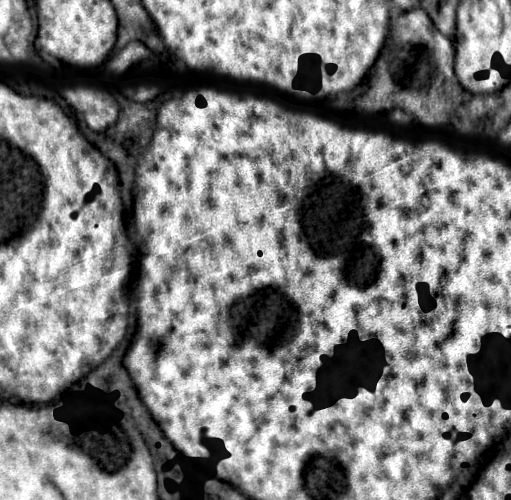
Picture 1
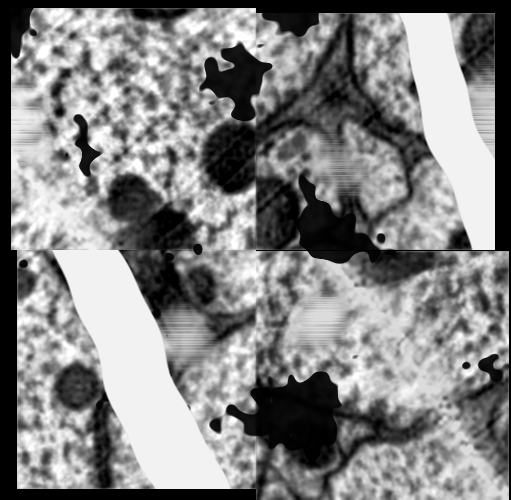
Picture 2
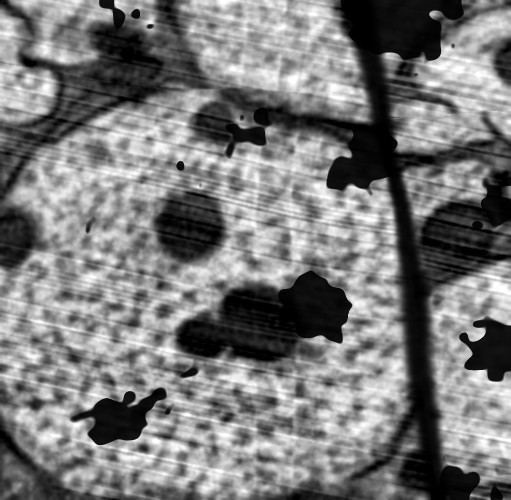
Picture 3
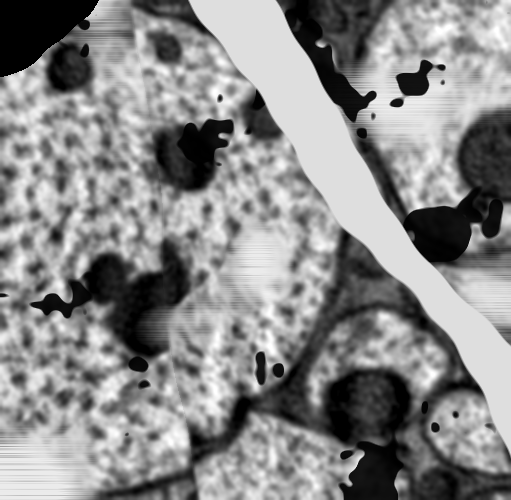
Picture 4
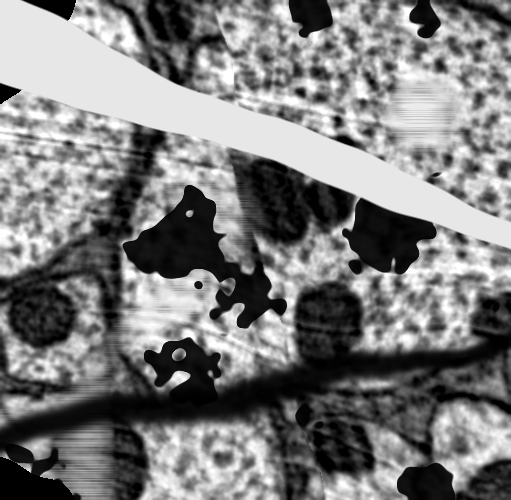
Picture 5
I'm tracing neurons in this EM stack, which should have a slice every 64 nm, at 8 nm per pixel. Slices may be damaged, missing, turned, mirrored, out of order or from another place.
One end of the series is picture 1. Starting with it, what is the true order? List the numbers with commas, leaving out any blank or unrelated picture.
1, 5, 3, 2, 4

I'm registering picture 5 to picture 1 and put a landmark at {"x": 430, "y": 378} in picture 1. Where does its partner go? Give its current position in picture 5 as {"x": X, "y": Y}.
{"x": 471, "y": 156}

